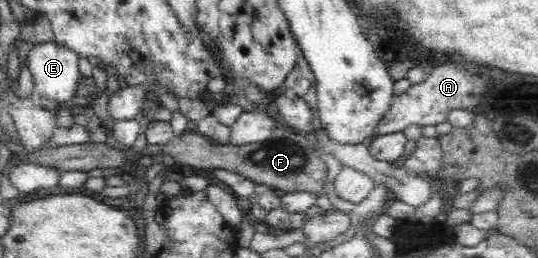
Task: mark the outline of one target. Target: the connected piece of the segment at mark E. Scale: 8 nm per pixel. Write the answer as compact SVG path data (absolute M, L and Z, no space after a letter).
M54 42L36 44L26 60L34 80L34 90L40 92L42 98L60 104L58 111L54 114L57 127L70 127L76 121L76 115L72 113L74 105L70 105L69 102L76 96L76 88L82 79L79 61L80 56L75 51L58 46Z

